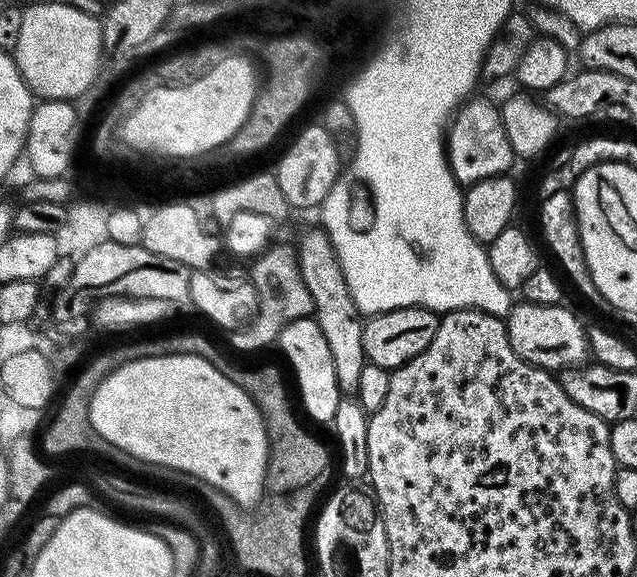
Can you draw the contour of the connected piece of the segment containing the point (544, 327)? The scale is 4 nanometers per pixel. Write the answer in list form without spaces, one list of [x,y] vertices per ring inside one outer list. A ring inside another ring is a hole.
[[[518,301],[505,316],[508,329],[508,341],[512,341],[512,349],[524,361],[533,367],[543,367],[551,373],[561,373],[567,367],[585,364],[588,359],[588,331],[582,323],[566,308],[566,305],[532,305]]]

